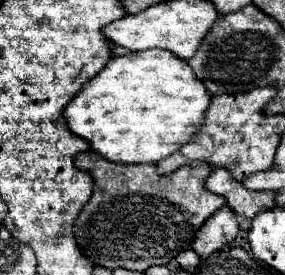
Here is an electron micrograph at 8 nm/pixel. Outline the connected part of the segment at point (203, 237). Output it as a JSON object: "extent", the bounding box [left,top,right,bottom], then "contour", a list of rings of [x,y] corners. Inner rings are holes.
{"extent":[192,205,240,257],"contour":[[[224,205],[222,211],[212,215],[212,219],[206,219],[202,229],[194,237],[192,249],[200,257],[208,257],[214,251],[230,247],[230,243],[236,239],[238,231],[240,231],[240,225],[236,221],[234,211],[226,211],[226,205]]]}

